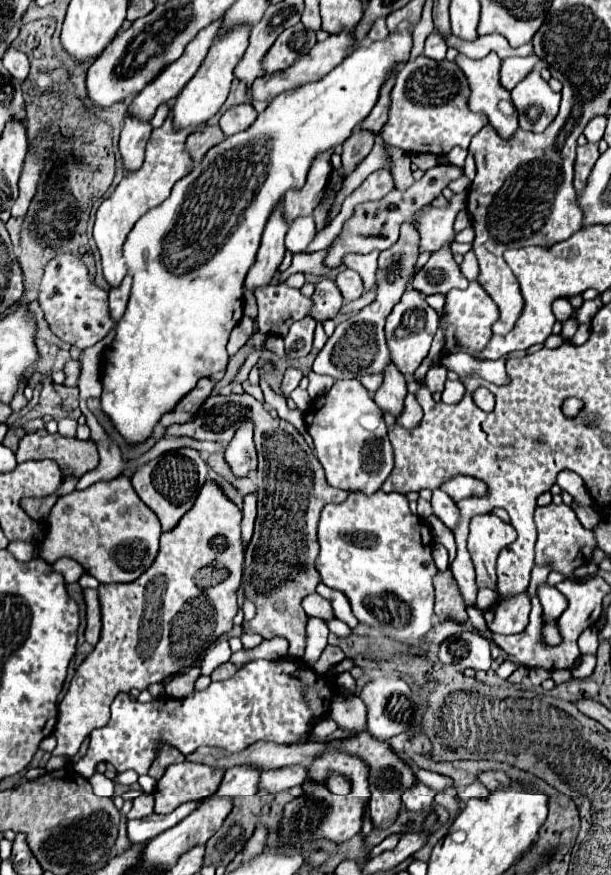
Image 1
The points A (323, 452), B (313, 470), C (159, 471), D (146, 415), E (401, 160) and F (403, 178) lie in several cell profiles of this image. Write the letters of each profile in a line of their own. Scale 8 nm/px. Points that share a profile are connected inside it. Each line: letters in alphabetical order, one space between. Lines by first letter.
A
B
C
D
E F

